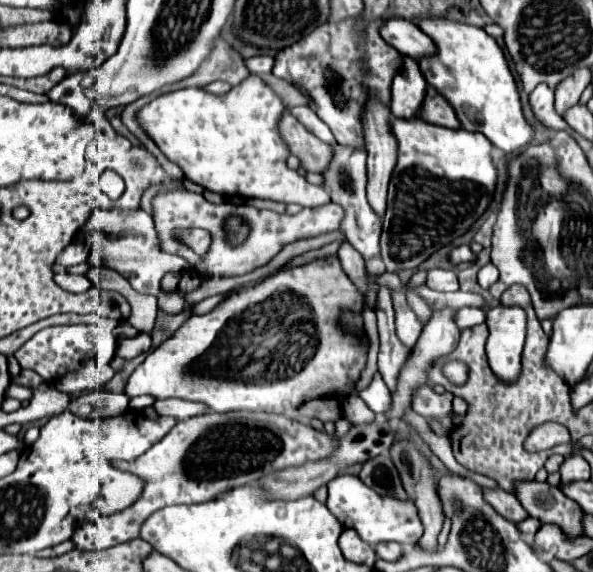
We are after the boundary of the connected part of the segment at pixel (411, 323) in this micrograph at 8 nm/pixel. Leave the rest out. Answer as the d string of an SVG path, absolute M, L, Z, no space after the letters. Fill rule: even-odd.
M393 291L393 305L395 305L395 327L397 327L397 335L401 337L401 343L405 343L407 347L415 347L423 325L417 321L415 313L407 305L405 293Z

